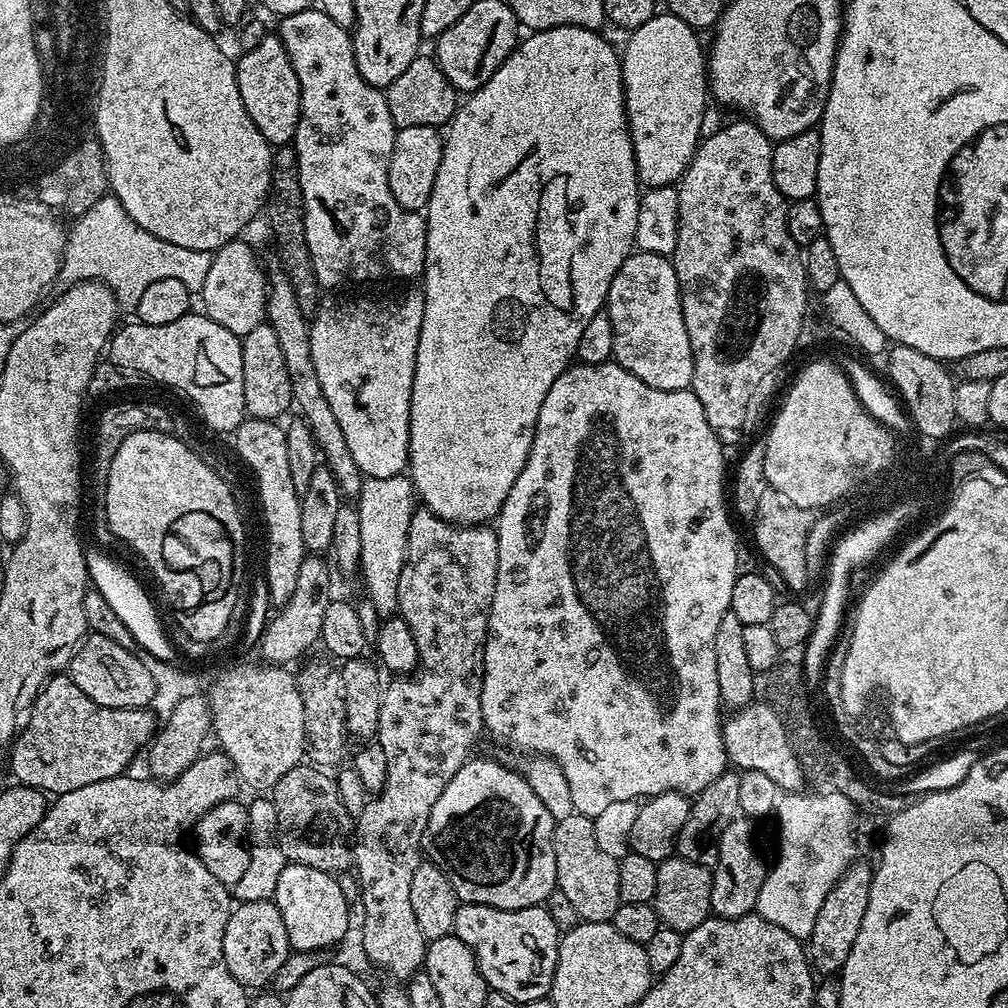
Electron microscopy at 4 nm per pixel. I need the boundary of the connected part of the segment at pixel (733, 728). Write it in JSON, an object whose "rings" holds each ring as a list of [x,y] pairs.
{"rings":[[[753,702],[733,711],[732,717],[723,721],[724,749],[729,761],[737,769],[753,768],[760,770],[774,782],[780,790],[792,794],[805,787],[804,772],[800,768],[800,759],[792,749],[784,729],[784,723],[778,718],[768,702]]]}

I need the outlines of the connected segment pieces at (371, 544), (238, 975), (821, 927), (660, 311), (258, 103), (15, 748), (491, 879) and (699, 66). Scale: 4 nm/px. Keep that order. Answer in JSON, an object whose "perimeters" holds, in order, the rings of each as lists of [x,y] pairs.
{"perimeters":[[[[404,474],[390,478],[369,476],[360,488],[355,506],[361,527],[359,569],[362,575],[364,574],[364,580],[368,586],[366,599],[374,606],[377,617],[391,618],[398,612],[398,578],[404,569],[410,534],[410,518],[418,507],[414,499],[411,479]]],[[[272,900],[237,903],[228,915],[226,934],[222,938],[222,954],[230,974],[248,990],[260,990],[271,985],[274,974],[282,967],[290,949],[286,938],[286,922]]],[[[853,862],[838,878],[830,894],[826,894],[826,902],[822,902],[822,910],[818,910],[818,918],[814,918],[812,935],[806,940],[808,962],[812,966],[813,973],[824,978],[835,977],[843,968],[846,958],[850,958],[854,938],[858,938],[858,930],[862,930],[866,902],[870,902],[873,871],[873,865]]],[[[633,251],[631,256],[626,258],[626,262],[622,262],[622,266],[618,270],[618,274],[614,274],[614,278],[610,282],[610,290],[606,301],[606,311],[610,318],[610,326],[614,330],[614,350],[612,351],[615,363],[622,365],[630,374],[634,374],[634,378],[642,378],[642,382],[646,382],[646,386],[654,386],[658,390],[685,390],[692,383],[692,375],[694,374],[694,358],[690,350],[690,334],[686,334],[686,322],[682,318],[682,302],[680,301],[680,287],[678,286],[678,278],[676,271],[672,265],[671,259],[658,254],[650,254],[649,252]]],[[[265,34],[262,42],[254,46],[254,50],[244,52],[241,60],[235,61],[238,94],[242,94],[242,106],[246,106],[246,114],[250,114],[250,122],[258,126],[262,138],[266,138],[273,146],[288,146],[295,141],[298,122],[300,121],[300,83],[298,74],[294,74],[294,66],[286,54],[286,46],[279,35]]],[[[57,674],[45,684],[36,695],[32,709],[28,711],[24,727],[11,741],[12,772],[19,783],[38,788],[45,794],[59,794],[78,790],[78,786],[90,786],[90,782],[102,782],[106,778],[123,776],[129,771],[128,763],[136,756],[136,751],[147,749],[158,731],[158,716],[148,708],[107,708],[98,706],[78,686],[72,677]]],[[[469,759],[468,763],[463,764],[458,770],[458,774],[454,774],[454,778],[448,780],[448,784],[442,790],[442,798],[438,798],[438,802],[434,802],[434,806],[430,810],[428,831],[426,833],[427,847],[432,847],[430,859],[432,863],[444,871],[446,878],[450,878],[450,886],[454,886],[457,901],[466,904],[485,904],[502,910],[522,910],[523,908],[534,908],[543,905],[547,901],[548,895],[557,891],[556,855],[554,854],[554,830],[557,821],[550,814],[550,810],[546,810],[546,806],[542,806],[538,794],[534,794],[534,790],[530,790],[530,784],[524,780],[519,771],[512,769],[511,772],[510,769],[499,764],[496,760],[476,759]]],[[[664,10],[651,16],[642,26],[631,29],[628,45],[620,56],[620,73],[624,83],[624,113],[628,115],[628,133],[632,139],[636,177],[645,189],[675,185],[690,166],[702,139],[702,114],[710,104],[710,89],[706,71],[706,52],[700,49],[697,29],[682,18]]]]}

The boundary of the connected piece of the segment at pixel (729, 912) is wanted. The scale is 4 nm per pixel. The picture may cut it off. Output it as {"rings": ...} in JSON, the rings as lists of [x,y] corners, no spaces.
{"rings":[[[737,818],[724,827],[724,833],[720,835],[720,855],[711,869],[712,912],[728,920],[756,912],[762,882],[768,877],[769,865],[764,864],[762,857],[756,856],[756,848],[752,845],[752,826],[751,819]]]}

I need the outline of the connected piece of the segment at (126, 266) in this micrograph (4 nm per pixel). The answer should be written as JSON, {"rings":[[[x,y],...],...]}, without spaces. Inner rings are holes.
{"rings":[[[105,194],[100,200],[94,202],[92,208],[75,217],[73,224],[76,225],[67,229],[64,257],[60,259],[58,280],[61,285],[64,283],[64,286],[71,286],[86,280],[99,280],[111,287],[120,301],[121,309],[128,314],[135,313],[138,298],[142,298],[142,290],[146,290],[146,286],[151,286],[154,282],[159,282],[161,278],[178,278],[178,282],[186,285],[189,292],[203,293],[206,278],[210,274],[213,253],[186,250],[186,246],[174,246],[174,242],[154,238],[154,234],[142,230],[142,226],[138,226],[134,218],[126,214],[122,202],[118,202],[115,196]]]}

